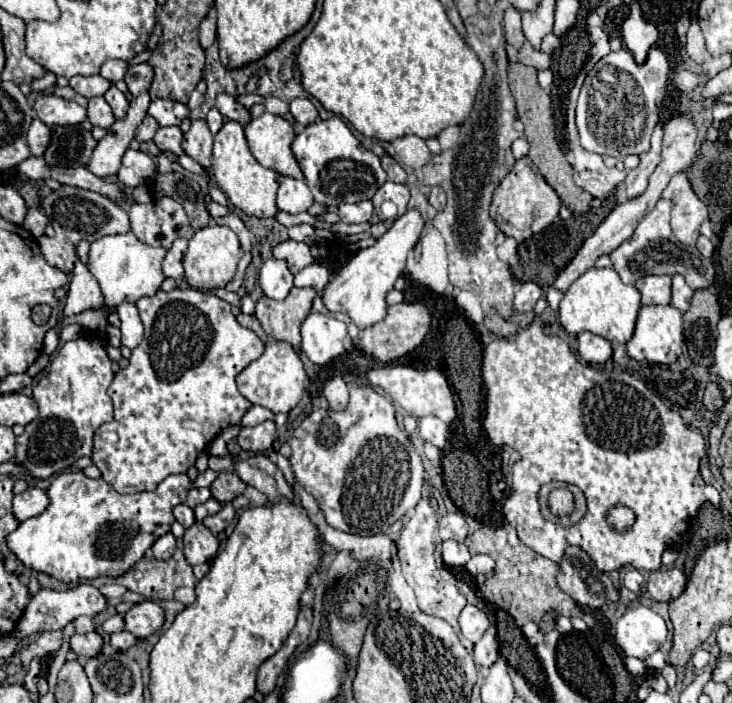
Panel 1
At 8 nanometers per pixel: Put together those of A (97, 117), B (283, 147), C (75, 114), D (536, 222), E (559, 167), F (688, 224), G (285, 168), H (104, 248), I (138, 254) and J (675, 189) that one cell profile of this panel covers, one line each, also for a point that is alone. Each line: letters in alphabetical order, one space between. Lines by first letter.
A
B G
C
D
E
F J
H I

